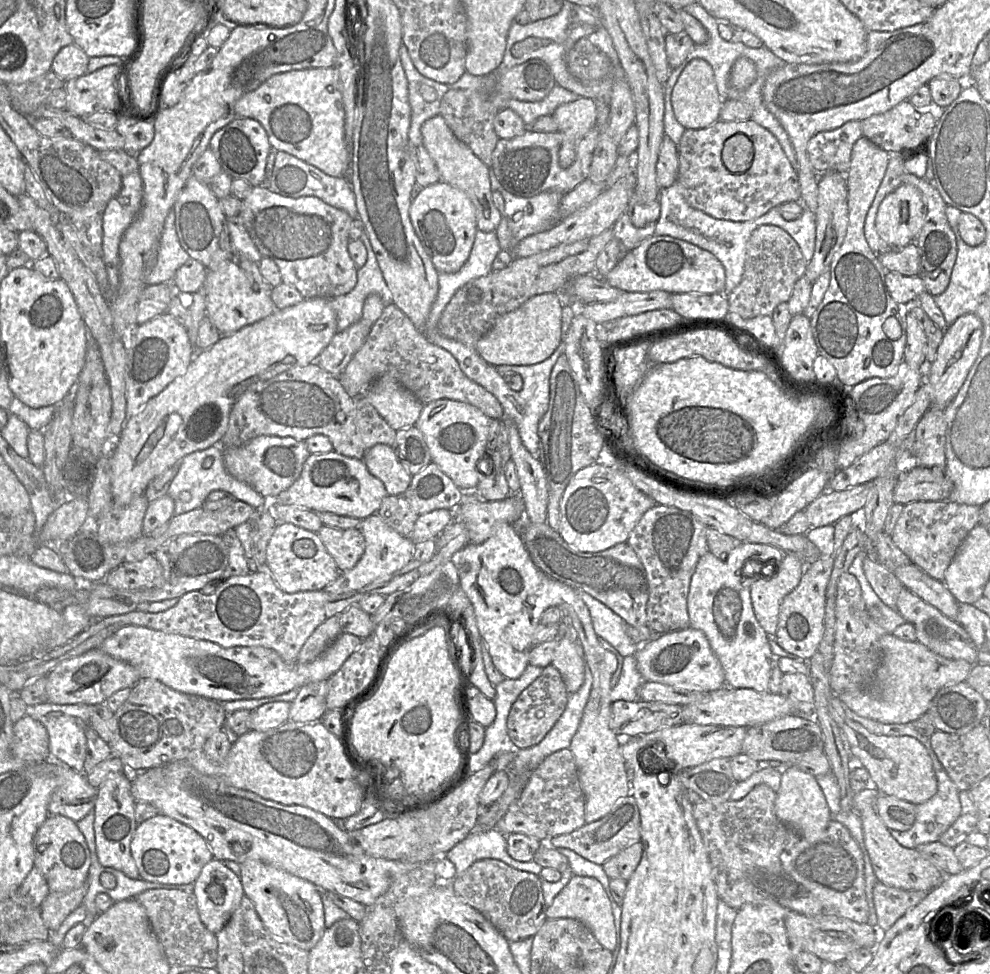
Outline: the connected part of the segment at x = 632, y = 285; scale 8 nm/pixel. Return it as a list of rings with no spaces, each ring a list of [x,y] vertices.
[[[651,236],[631,250],[605,277],[611,286],[623,292],[664,290],[679,293],[723,293],[725,269],[709,251],[672,236]]]

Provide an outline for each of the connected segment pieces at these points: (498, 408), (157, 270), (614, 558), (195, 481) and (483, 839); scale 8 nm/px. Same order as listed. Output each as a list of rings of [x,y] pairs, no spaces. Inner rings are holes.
[[[386,305],[372,326],[364,344],[338,377],[352,397],[365,397],[371,385],[380,378],[390,378],[411,392],[421,403],[449,399],[471,404],[489,418],[503,419],[504,410],[498,399],[484,387],[469,379],[455,357],[431,343],[412,321],[395,305]]]
[[[169,211],[160,238],[157,261],[145,278],[146,285],[171,282],[177,270],[190,258],[181,246],[175,226],[175,212]]]
[[[529,523],[522,531],[522,541],[535,566],[547,576],[592,596],[629,626],[647,625],[649,591],[646,573],[627,543],[618,543],[596,553],[580,552],[570,547],[547,523]]]
[[[215,444],[207,449],[192,452],[179,462],[179,470],[167,490],[167,495],[175,503],[174,515],[200,508],[208,495],[217,490],[231,494],[236,500],[243,501],[254,509],[268,507],[268,501],[264,496],[227,473],[223,463],[223,450],[224,448],[220,444]],[[184,491],[191,495],[188,502],[182,502],[179,499],[180,493]]]
[[[498,829],[474,830],[463,841],[449,850],[445,857],[455,868],[456,875],[463,873],[474,862],[486,858],[497,859],[519,871],[540,875],[542,867],[534,862],[520,862],[507,852],[506,836]]]

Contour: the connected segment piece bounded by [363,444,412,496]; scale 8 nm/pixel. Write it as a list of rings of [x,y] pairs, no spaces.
[[[376,444],[363,457],[368,471],[381,480],[390,496],[407,491],[411,474],[399,461],[394,449],[385,444]]]

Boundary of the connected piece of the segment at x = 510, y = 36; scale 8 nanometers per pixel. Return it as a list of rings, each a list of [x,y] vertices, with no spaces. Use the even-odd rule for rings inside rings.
[[[564,1],[560,12],[556,15],[535,22],[529,22],[527,25],[524,26],[518,25],[513,20],[507,34],[506,45],[500,64],[500,69],[512,68],[530,59],[540,59],[550,68],[557,85],[581,97],[588,97],[594,100],[606,100],[610,107],[610,92],[614,83],[614,74],[613,78],[606,78],[602,82],[585,85],[578,81],[576,78],[574,78],[567,69],[566,54],[569,49],[578,40],[586,38],[588,35],[593,33],[596,28],[595,26],[590,26],[588,24],[579,24],[579,21],[573,21],[571,11],[574,10],[574,7],[577,7],[577,5],[568,1]],[[528,38],[548,39],[549,44],[546,44],[537,49],[526,50],[521,56],[514,57],[511,53],[512,47],[516,43],[522,42]]]

